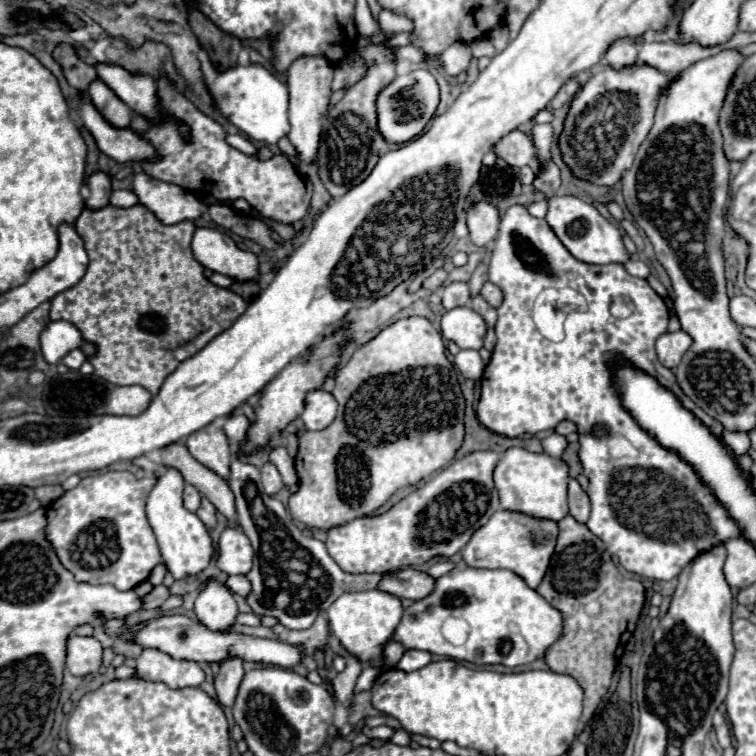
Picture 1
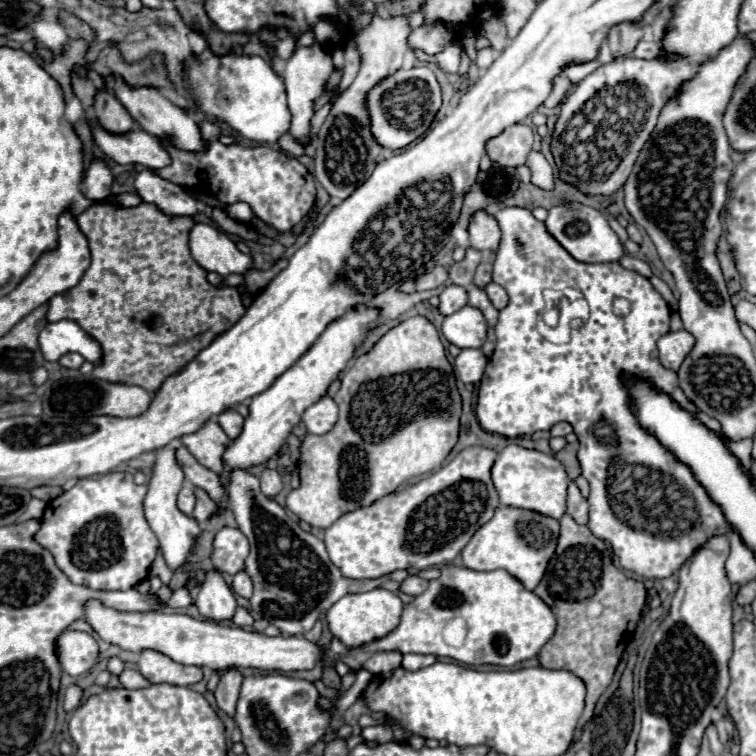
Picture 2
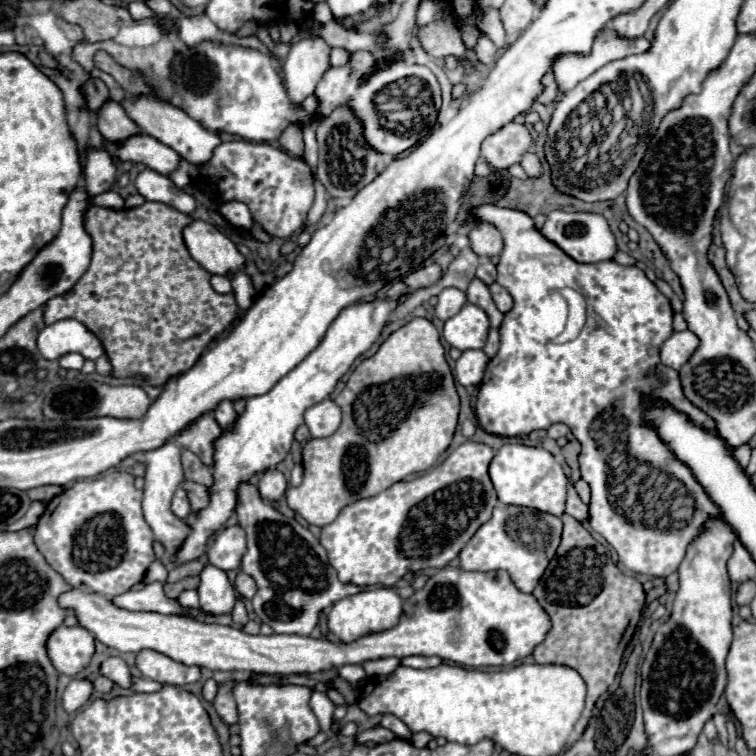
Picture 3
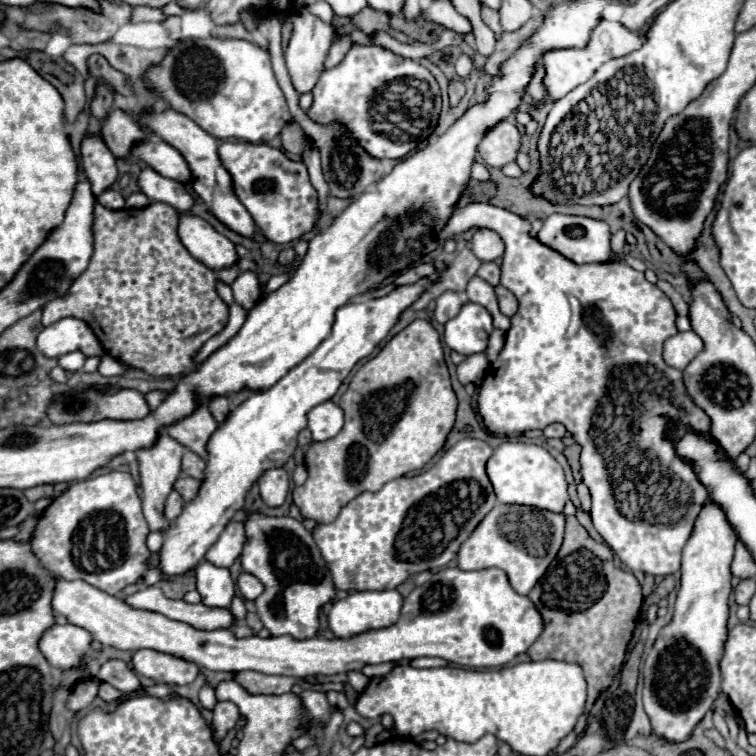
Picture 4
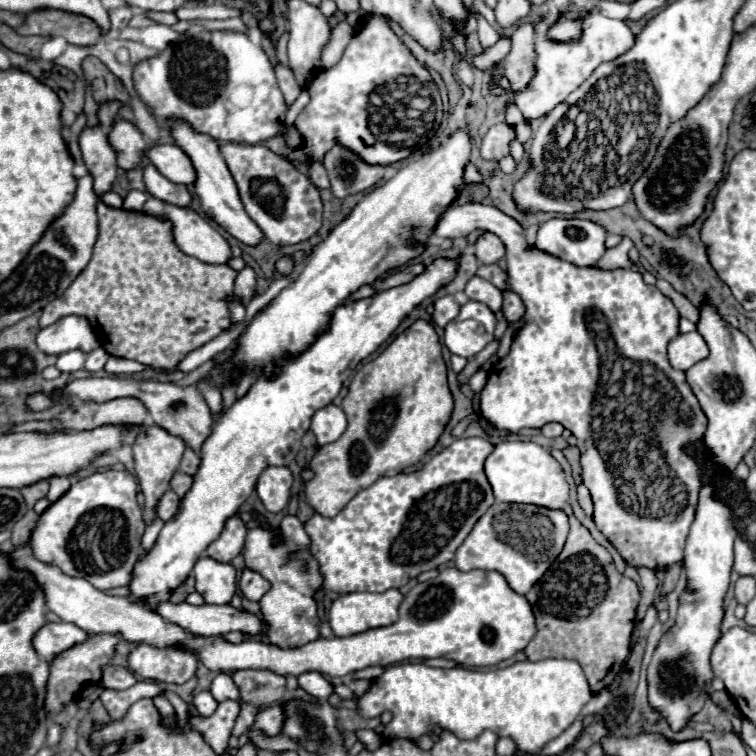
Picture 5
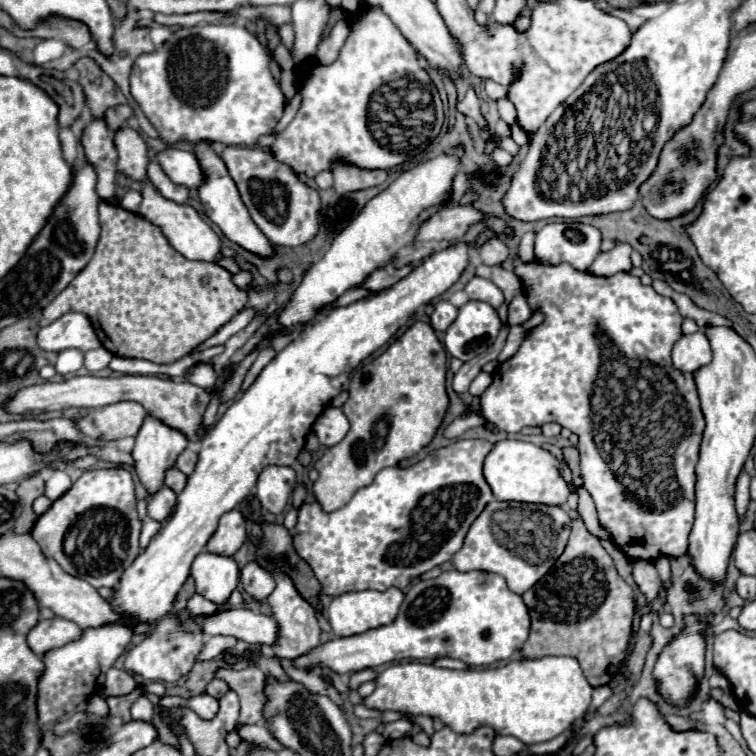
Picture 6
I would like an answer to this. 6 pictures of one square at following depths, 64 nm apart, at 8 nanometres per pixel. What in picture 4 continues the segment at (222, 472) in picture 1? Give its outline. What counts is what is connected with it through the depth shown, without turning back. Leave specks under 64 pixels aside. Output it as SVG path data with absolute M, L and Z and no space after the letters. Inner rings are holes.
M200 404L192 416L188 416L188 418L180 420L178 424L168 426L164 430L176 442L180 442L182 446L186 446L188 450L192 450L194 454L198 454L200 458L206 460L206 456L208 456L206 444L208 444L212 432L216 432L216 428L218 428L218 424L212 418L208 406L206 404Z

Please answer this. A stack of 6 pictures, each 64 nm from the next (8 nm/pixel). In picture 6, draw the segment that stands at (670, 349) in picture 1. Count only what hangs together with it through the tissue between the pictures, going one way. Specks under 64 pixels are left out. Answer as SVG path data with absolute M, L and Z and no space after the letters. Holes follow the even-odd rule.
M702 330L684 334L672 348L672 362L680 372L694 372L712 360L712 348Z

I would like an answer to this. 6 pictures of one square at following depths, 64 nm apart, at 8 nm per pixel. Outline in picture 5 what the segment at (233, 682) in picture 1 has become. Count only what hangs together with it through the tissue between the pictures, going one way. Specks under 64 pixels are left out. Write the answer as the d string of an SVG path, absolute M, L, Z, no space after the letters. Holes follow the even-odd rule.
M226 700L226 702L218 704L218 708L212 716L208 716L208 718L192 716L190 722L198 732L204 734L206 742L214 748L214 752L222 754L228 746L228 738L234 728L234 720L236 720L238 712L240 712L240 704L234 700Z

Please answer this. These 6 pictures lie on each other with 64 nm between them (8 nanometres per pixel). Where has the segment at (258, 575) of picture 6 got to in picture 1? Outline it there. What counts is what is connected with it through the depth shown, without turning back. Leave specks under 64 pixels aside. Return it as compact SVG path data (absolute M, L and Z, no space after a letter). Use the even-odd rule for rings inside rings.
M228 576L226 580L226 588L234 594L240 594L240 596L248 596L250 592L250 582L246 576Z

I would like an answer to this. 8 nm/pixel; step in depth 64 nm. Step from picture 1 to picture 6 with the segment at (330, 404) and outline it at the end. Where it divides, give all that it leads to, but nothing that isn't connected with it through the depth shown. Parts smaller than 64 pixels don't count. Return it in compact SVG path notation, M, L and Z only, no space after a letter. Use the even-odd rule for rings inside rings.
M326 408L314 422L314 432L322 446L334 446L338 444L350 430L348 418L340 408Z

